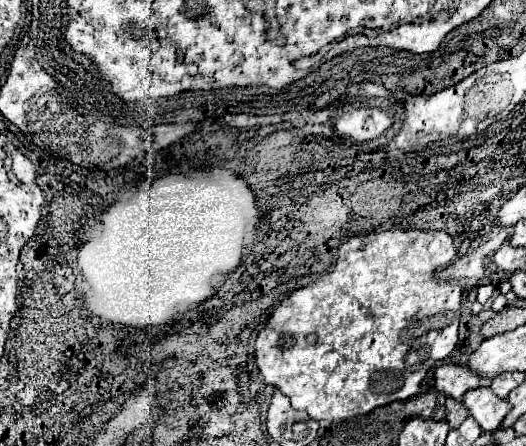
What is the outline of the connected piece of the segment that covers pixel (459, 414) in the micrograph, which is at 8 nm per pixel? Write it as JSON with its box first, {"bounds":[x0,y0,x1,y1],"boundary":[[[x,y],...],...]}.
{"bounds":[446,398,466,428],"boundary":[[[446,398],[446,420],[450,424],[450,428],[458,428],[464,420],[466,420],[466,406],[462,406],[462,400],[454,400],[454,398]]]}

